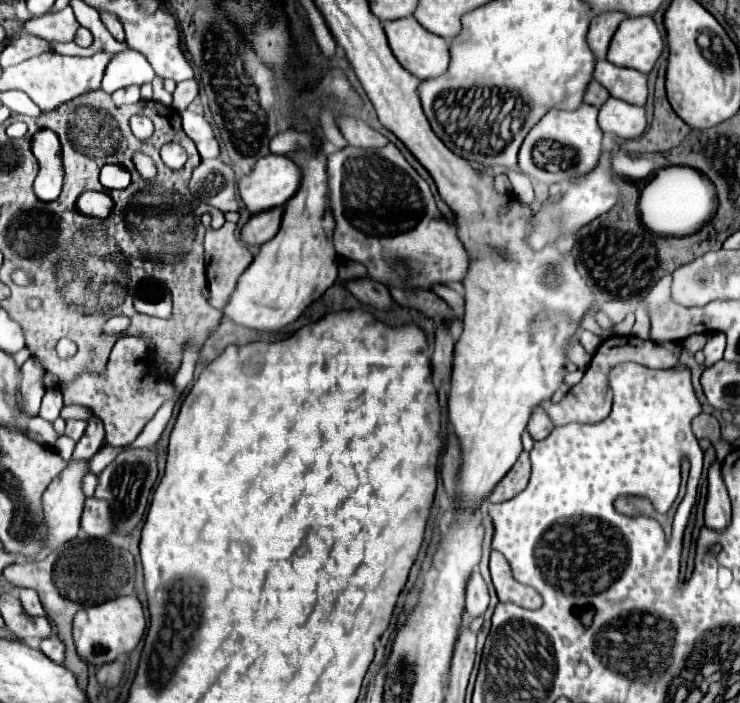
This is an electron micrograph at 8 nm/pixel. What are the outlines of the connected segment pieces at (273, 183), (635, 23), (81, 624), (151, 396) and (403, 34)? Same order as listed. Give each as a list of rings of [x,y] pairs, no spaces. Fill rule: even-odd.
[[[266,155],[266,157],[262,157],[256,163],[252,173],[246,175],[240,181],[238,187],[240,187],[240,195],[242,195],[242,201],[246,203],[248,211],[250,213],[258,213],[258,211],[264,211],[264,209],[288,203],[296,195],[300,183],[302,183],[302,169],[300,169],[300,165],[296,165],[286,155]]]
[[[632,17],[624,19],[614,33],[608,49],[608,61],[614,65],[630,67],[642,73],[650,73],[664,51],[664,39],[654,19]]]
[[[136,595],[116,597],[106,603],[82,609],[76,613],[74,627],[72,627],[76,653],[82,661],[86,661],[88,665],[94,665],[94,667],[112,663],[118,659],[118,655],[126,655],[138,645],[138,641],[144,633],[144,627],[146,627],[144,611],[142,611],[142,605]]]
[[[120,337],[110,353],[104,375],[84,373],[74,383],[62,385],[64,405],[84,405],[102,419],[106,429],[106,443],[112,447],[128,447],[154,417],[164,401],[174,395],[174,385],[160,377],[150,365],[146,343],[138,337]]]
[[[414,17],[388,21],[388,23],[384,23],[384,31],[386,31],[386,37],[388,37],[388,45],[390,45],[392,53],[394,53],[394,57],[398,59],[398,63],[406,71],[416,75],[420,81],[440,77],[448,69],[448,65],[450,65],[448,41],[444,37],[440,37],[440,35],[434,35],[434,33],[426,31]]]

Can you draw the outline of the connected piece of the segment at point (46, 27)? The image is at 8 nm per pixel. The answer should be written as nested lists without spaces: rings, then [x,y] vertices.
[[[64,7],[58,13],[48,13],[40,19],[30,19],[24,23],[26,31],[46,39],[46,41],[72,41],[78,29],[78,21],[74,19],[72,7]]]

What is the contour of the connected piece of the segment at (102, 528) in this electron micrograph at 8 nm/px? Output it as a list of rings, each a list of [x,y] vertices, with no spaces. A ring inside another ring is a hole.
[[[96,497],[86,499],[84,513],[80,519],[80,527],[94,537],[108,537],[112,533],[112,513],[106,501]]]

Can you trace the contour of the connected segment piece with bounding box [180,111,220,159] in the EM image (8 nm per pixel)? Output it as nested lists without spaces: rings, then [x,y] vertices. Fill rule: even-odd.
[[[182,111],[180,117],[182,117],[182,129],[194,141],[194,145],[198,147],[200,157],[202,159],[218,157],[220,147],[218,147],[218,141],[214,137],[210,123],[202,115],[190,113],[190,111]]]

